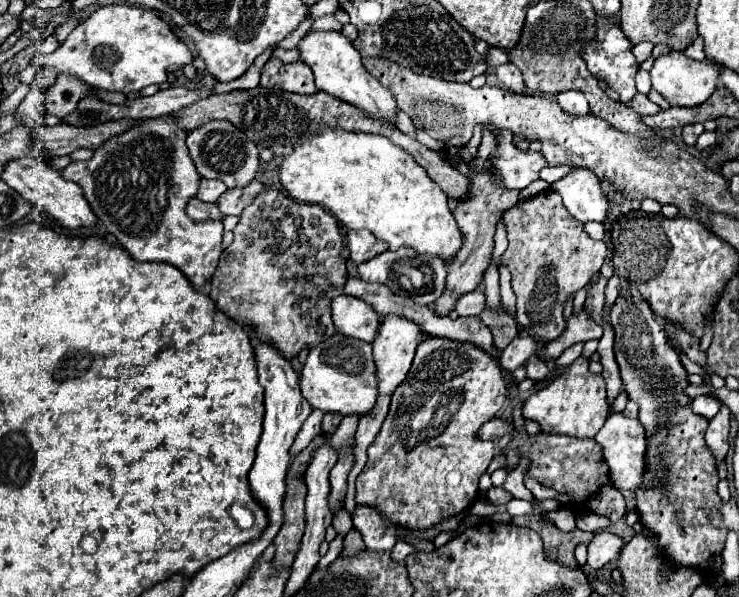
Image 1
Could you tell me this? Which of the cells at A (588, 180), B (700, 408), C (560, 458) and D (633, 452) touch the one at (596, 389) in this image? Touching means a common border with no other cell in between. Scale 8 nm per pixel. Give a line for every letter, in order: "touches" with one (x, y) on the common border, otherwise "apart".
A: apart
B: apart
C: touches (566, 434)
D: touches (602, 425)

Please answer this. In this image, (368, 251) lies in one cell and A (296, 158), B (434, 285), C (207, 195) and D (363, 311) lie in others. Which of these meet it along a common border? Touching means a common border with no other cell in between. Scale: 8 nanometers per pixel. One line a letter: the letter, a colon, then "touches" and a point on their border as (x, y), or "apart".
A: touches (372, 234)
B: touches (372, 257)
C: apart
D: apart

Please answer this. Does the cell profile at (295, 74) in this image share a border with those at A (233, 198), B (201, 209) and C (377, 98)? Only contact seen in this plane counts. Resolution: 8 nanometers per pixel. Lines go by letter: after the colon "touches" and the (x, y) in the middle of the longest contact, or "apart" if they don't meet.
A: apart
B: apart
C: touches (312, 73)

